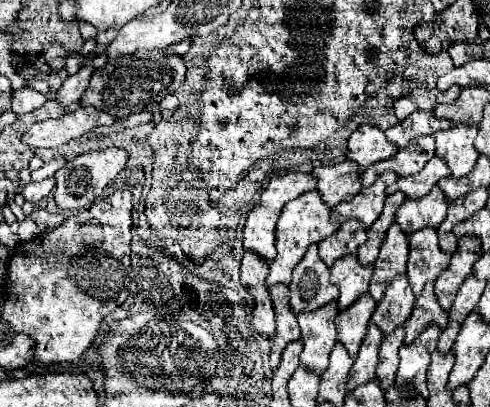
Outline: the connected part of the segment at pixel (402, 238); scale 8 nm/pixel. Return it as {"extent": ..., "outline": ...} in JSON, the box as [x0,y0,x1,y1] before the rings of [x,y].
{"extent":[370,224,408,302],"outline":[[[392,224],[382,242],[380,256],[374,262],[374,274],[370,280],[370,294],[374,296],[376,302],[380,302],[392,278],[396,274],[406,272],[406,260],[408,260],[408,234],[400,228],[400,224]]]}

